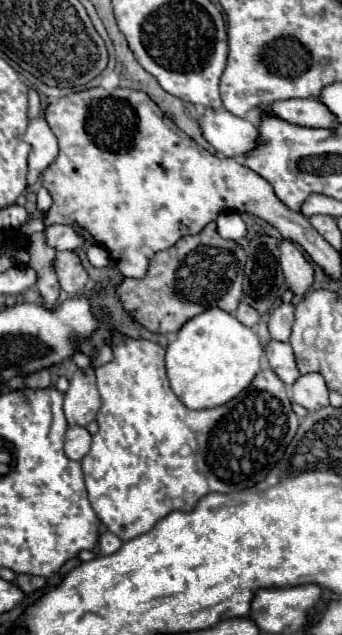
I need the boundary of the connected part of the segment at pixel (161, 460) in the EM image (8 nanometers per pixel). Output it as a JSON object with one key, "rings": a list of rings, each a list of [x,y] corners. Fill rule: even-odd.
{"rings":[[[117,335],[113,341],[113,361],[95,367],[95,375],[101,395],[99,431],[93,435],[91,451],[83,457],[81,467],[91,507],[107,529],[123,541],[151,531],[171,511],[191,511],[207,493],[231,493],[253,487],[283,457],[299,427],[285,383],[273,369],[259,371],[251,385],[229,403],[203,411],[191,411],[175,397],[165,373],[165,349],[157,343]]]}

